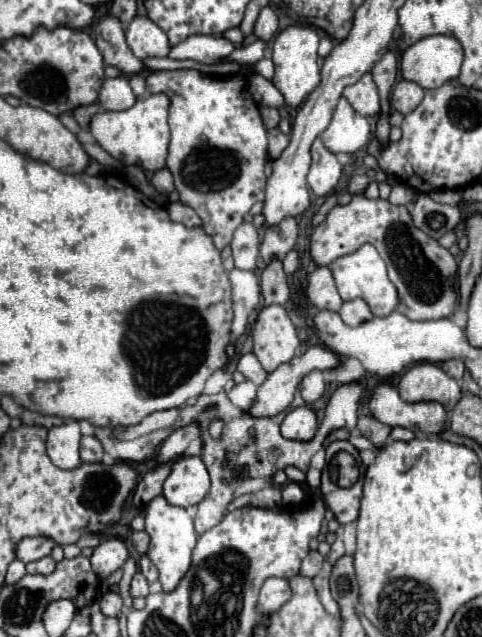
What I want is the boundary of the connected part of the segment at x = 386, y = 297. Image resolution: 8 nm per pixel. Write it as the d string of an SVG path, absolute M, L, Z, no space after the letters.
M364 244L358 250L336 258L330 264L330 270L332 270L332 276L336 280L336 288L338 288L344 302L354 300L354 298L362 298L370 306L374 316L388 316L390 312L396 310L396 304L398 304L396 288L388 280L386 264L384 264L384 260L380 258L378 250L372 244Z

